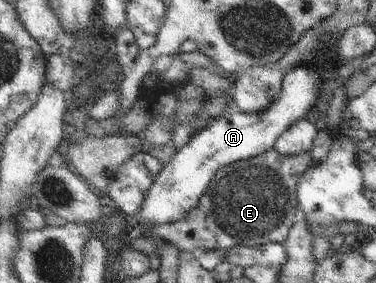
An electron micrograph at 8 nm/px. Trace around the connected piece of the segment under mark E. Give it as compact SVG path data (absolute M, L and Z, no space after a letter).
M273 149L259 157L222 167L203 195L202 201L184 220L155 226L152 236L179 246L183 252L196 254L210 249L228 251L239 246L257 247L269 242L287 243L291 230L302 218L299 184L310 169L311 159L311 152L289 157Z

